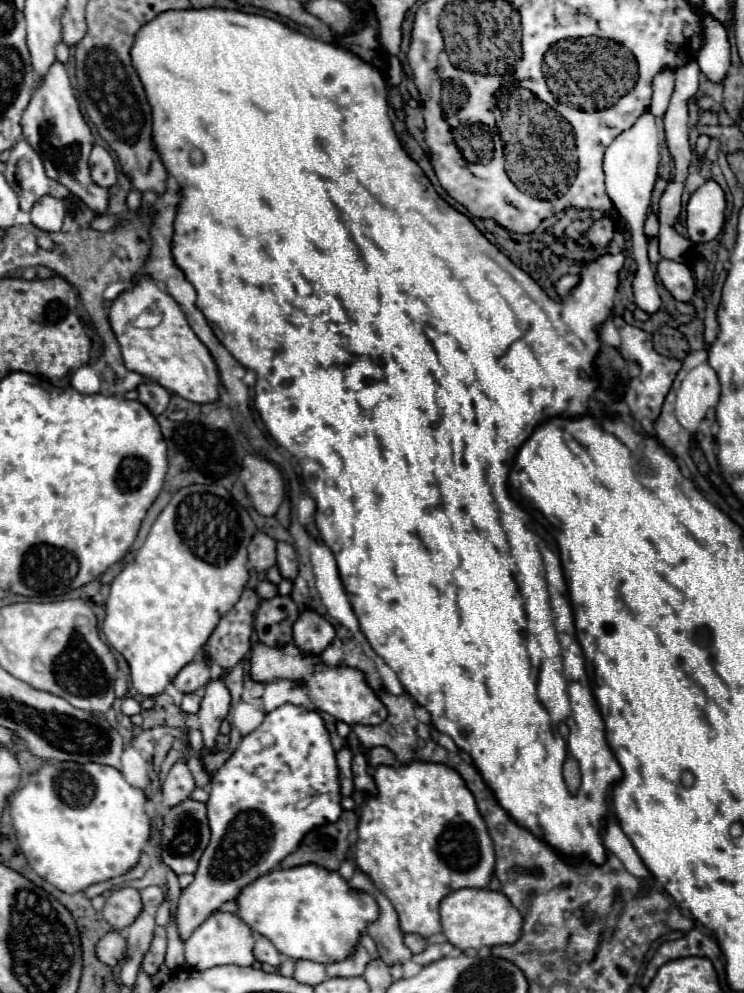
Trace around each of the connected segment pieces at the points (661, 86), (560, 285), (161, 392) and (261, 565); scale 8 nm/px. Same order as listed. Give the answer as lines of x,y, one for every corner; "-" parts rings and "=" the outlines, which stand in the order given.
665,69
653,79
653,103
649,107
651,115
663,117
667,111
675,85
675,71
=
569,273
569,275
563,275
557,283
555,283
555,289
557,289
557,295
559,297
565,297
571,289
577,287
577,273
=
141,383
139,387
137,387
137,391
139,391
139,401
157,417
157,415
161,415
165,409
167,409
167,405
169,405
169,391
167,389
163,389
159,383
=
257,533
251,543
249,543
249,563
257,571
267,571
269,567
275,565
275,539
269,537
267,533

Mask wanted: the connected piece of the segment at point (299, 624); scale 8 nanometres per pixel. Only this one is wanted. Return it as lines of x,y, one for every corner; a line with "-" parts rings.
307,607
293,625
293,641
305,651
317,651
319,655
333,639
335,627
311,607

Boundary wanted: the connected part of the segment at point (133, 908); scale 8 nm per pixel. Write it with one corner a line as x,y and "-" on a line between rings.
133,887
113,891
103,907
103,917
113,929
123,929
131,925
139,913
141,913
141,897
139,891

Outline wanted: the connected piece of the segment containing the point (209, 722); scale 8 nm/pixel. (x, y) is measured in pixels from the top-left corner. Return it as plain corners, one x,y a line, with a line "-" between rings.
223,677
211,679
205,685
205,697
201,701
201,709
197,713
201,721
201,733
205,747
215,747
215,737
219,735
219,727
225,721
227,713
231,709
231,693
223,681

